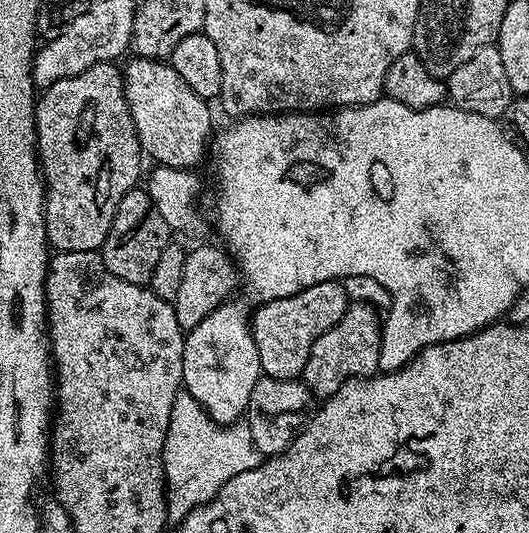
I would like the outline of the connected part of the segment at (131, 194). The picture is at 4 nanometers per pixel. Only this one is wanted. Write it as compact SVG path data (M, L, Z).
M136 187L128 191L121 203L117 203L109 235L101 250L103 262L113 275L117 275L117 279L125 279L125 283L134 285L150 286L157 262L165 247L172 244L172 241L173 231L169 223L165 223L161 211L157 211L146 188Z

